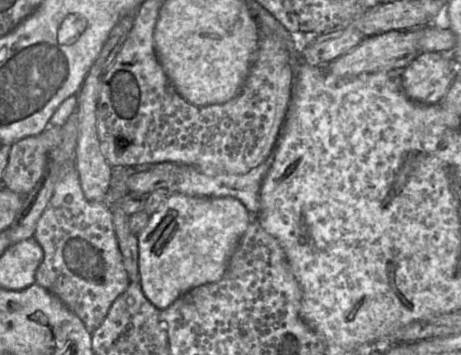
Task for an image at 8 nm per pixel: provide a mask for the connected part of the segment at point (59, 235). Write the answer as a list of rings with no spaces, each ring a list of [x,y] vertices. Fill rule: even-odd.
[[[75,163],[57,180],[33,237],[44,251],[35,283],[60,298],[92,333],[100,326],[113,302],[127,289],[130,280],[110,206],[107,201],[95,202],[85,197]]]

